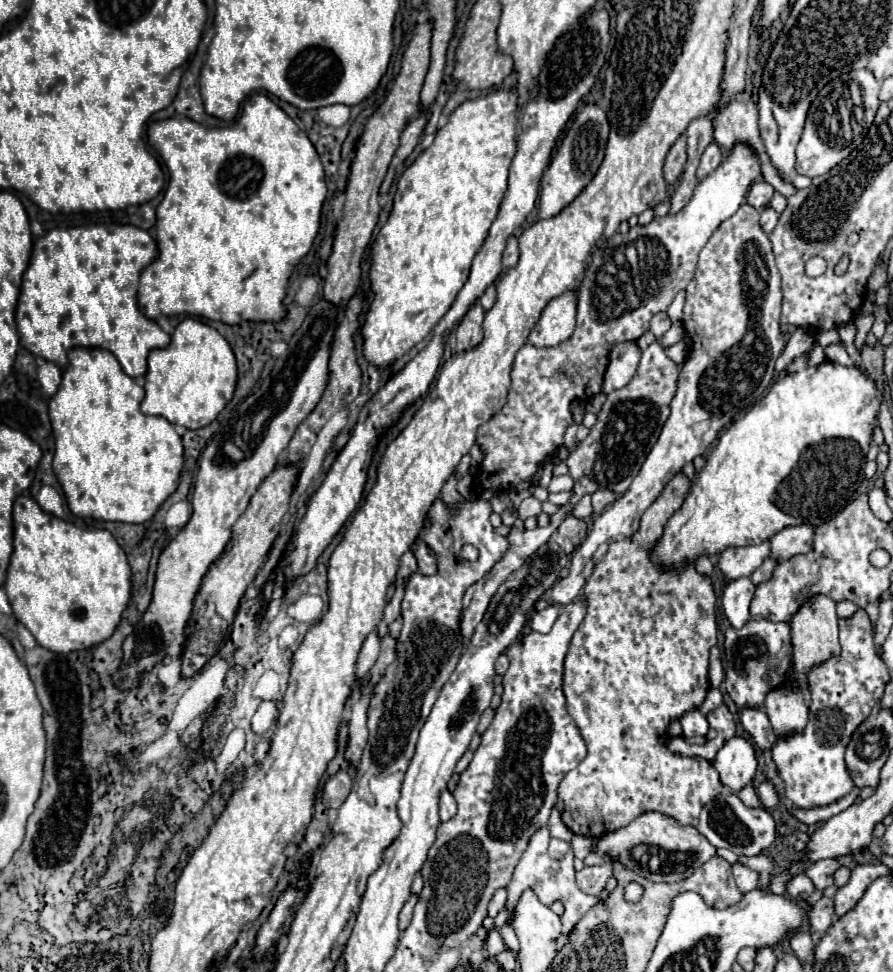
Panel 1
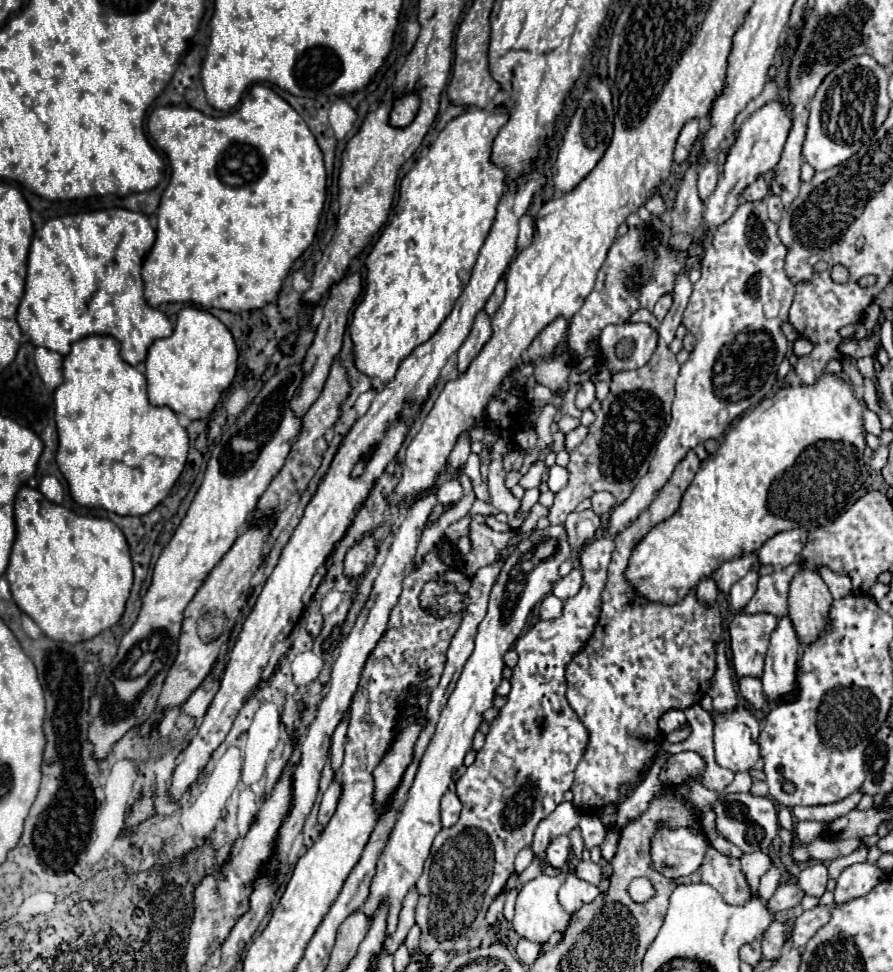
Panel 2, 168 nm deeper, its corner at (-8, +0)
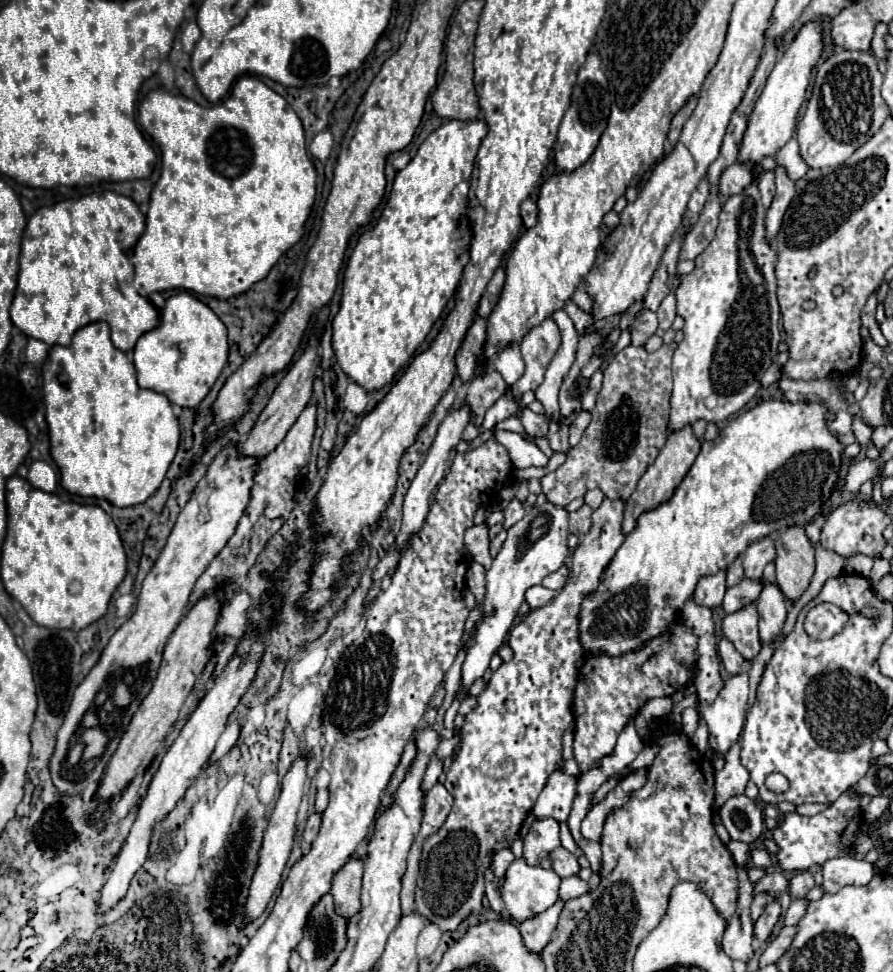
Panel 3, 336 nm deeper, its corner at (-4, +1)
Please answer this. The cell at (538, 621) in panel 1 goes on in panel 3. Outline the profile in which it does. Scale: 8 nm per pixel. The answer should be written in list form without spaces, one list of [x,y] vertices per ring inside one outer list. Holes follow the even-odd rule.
[[[536,585],[536,587],[530,587],[526,591],[526,603],[530,605],[530,609],[540,609],[540,607],[546,607],[548,603],[552,603],[552,599],[556,597],[556,591],[552,589],[546,589],[542,585]]]

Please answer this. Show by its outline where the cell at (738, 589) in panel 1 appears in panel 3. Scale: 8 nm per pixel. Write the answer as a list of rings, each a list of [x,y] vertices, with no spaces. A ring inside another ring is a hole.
[[[742,555],[728,567],[728,577],[726,577],[726,585],[734,587],[736,583],[740,583],[744,579],[744,567],[742,567]]]

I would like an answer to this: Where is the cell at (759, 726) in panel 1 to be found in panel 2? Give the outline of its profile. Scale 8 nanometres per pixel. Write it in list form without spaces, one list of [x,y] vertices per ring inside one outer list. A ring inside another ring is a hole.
[[[744,676],[744,678],[738,680],[738,684],[740,684],[742,696],[748,700],[748,704],[752,708],[764,708],[766,706],[766,698],[762,694],[762,682],[760,682],[760,678]]]

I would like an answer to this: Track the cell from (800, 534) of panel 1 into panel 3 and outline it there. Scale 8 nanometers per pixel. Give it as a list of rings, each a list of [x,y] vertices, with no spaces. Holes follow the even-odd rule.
[[[764,537],[760,541],[750,543],[748,549],[744,551],[746,577],[760,581],[762,579],[762,569],[770,561],[776,561],[776,541],[774,541],[774,537]]]

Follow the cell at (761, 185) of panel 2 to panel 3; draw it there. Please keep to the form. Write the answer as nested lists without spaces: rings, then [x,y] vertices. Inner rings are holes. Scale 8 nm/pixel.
[[[734,163],[720,177],[720,193],[726,195],[726,197],[738,195],[752,181],[754,181],[754,177],[752,177],[750,169],[746,165],[742,165],[742,163]]]

